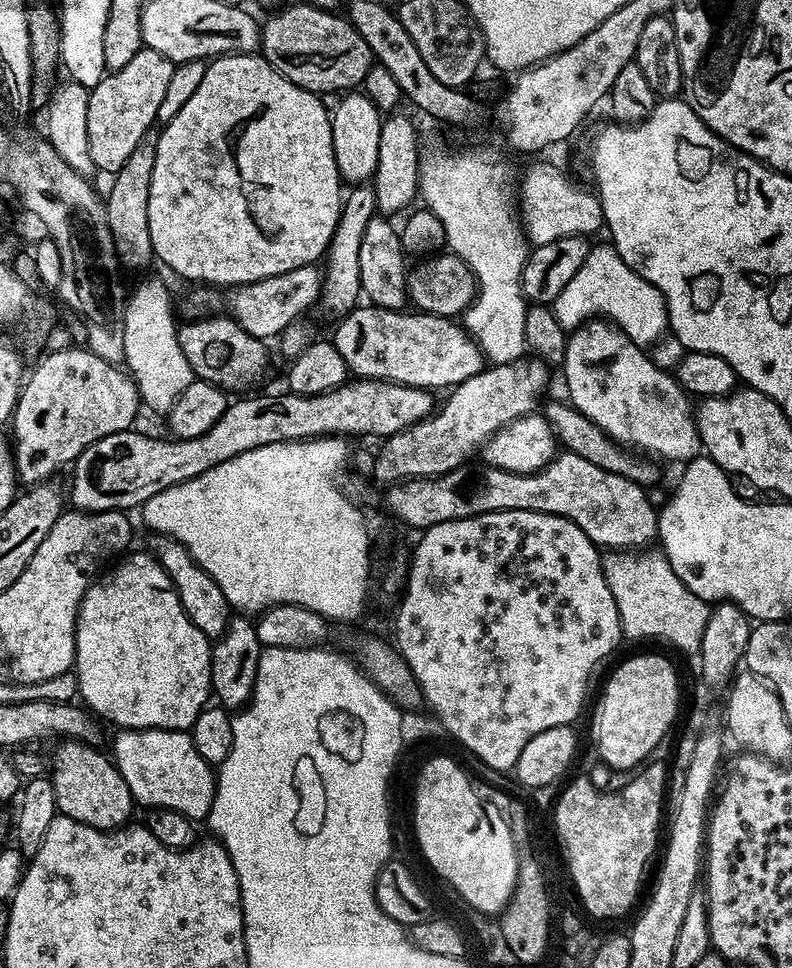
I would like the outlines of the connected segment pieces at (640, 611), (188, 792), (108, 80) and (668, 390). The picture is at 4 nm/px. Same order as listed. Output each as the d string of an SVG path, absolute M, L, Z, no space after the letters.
M616 550L612 557L603 561L604 577L610 586L610 594L614 594L614 602L618 606L620 615L620 630L625 637L632 640L665 640L673 644L680 652L699 653L702 642L702 630L706 630L708 613L710 611L709 601L698 598L690 592L686 585L674 574L663 555L656 556L631 556L631 551Z
M142 728L120 730L117 733L110 744L113 752L111 755L116 769L120 771L122 778L126 778L126 786L130 786L130 794L137 805L145 804L145 809L148 810L178 810L193 822L203 821L207 817L216 797L217 773L213 765L202 758L187 731Z
M140 48L138 54L134 54L133 60L129 61L122 70L105 75L89 91L87 102L87 141L90 142L90 156L93 167L96 167L115 174L119 172L126 158L130 156L147 137L150 126L157 121L157 110L161 106L163 95L166 94L166 87L173 78L175 64L165 55L159 54L153 48Z
M588 318L583 322L581 328L573 332L571 329L564 345L562 371L571 406L620 446L641 448L641 453L649 452L652 456L679 462L694 460L701 455L700 431L696 429L693 411L688 410L690 396L681 388L675 375L671 371L663 372L650 357L644 356L645 349L633 337L627 336L619 324L607 318Z

